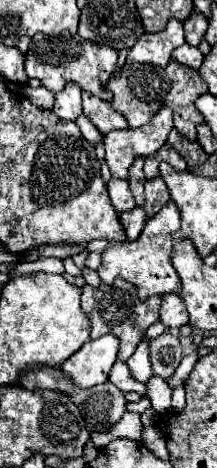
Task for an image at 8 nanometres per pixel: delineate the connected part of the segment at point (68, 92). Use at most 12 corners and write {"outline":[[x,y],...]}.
{"outline":[[67,84],[55,94],[53,112],[75,122],[81,114],[81,88]]}

